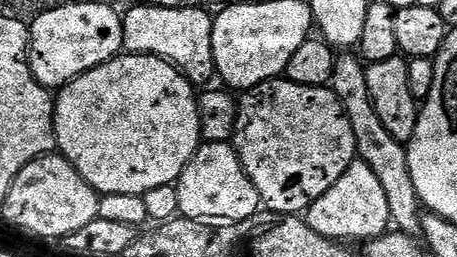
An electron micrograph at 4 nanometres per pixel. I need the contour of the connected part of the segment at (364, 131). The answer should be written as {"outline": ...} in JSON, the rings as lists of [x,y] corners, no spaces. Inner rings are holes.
{"outline":[[[340,53],[335,59],[329,88],[337,96],[343,111],[349,116],[349,124],[353,124],[353,140],[358,161],[369,164],[369,168],[373,168],[381,189],[385,191],[394,229],[401,234],[422,235],[424,211],[417,196],[417,188],[413,188],[407,146],[393,140],[393,136],[389,136],[389,131],[382,126],[380,118],[377,117],[373,100],[369,96],[367,66],[354,53]]]}

